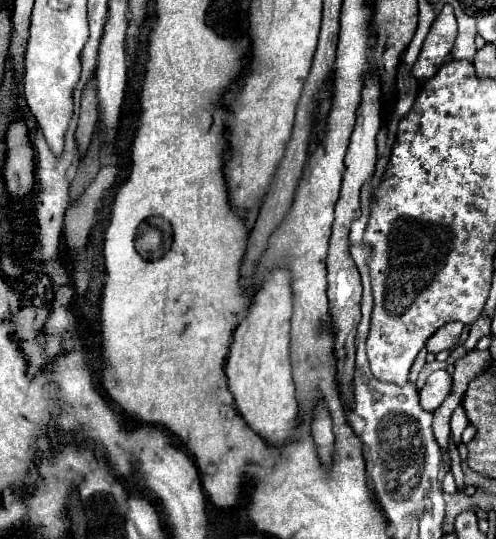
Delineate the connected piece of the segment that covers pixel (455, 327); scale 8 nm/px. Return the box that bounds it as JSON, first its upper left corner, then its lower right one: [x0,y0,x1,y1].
[427,322,465,354]

